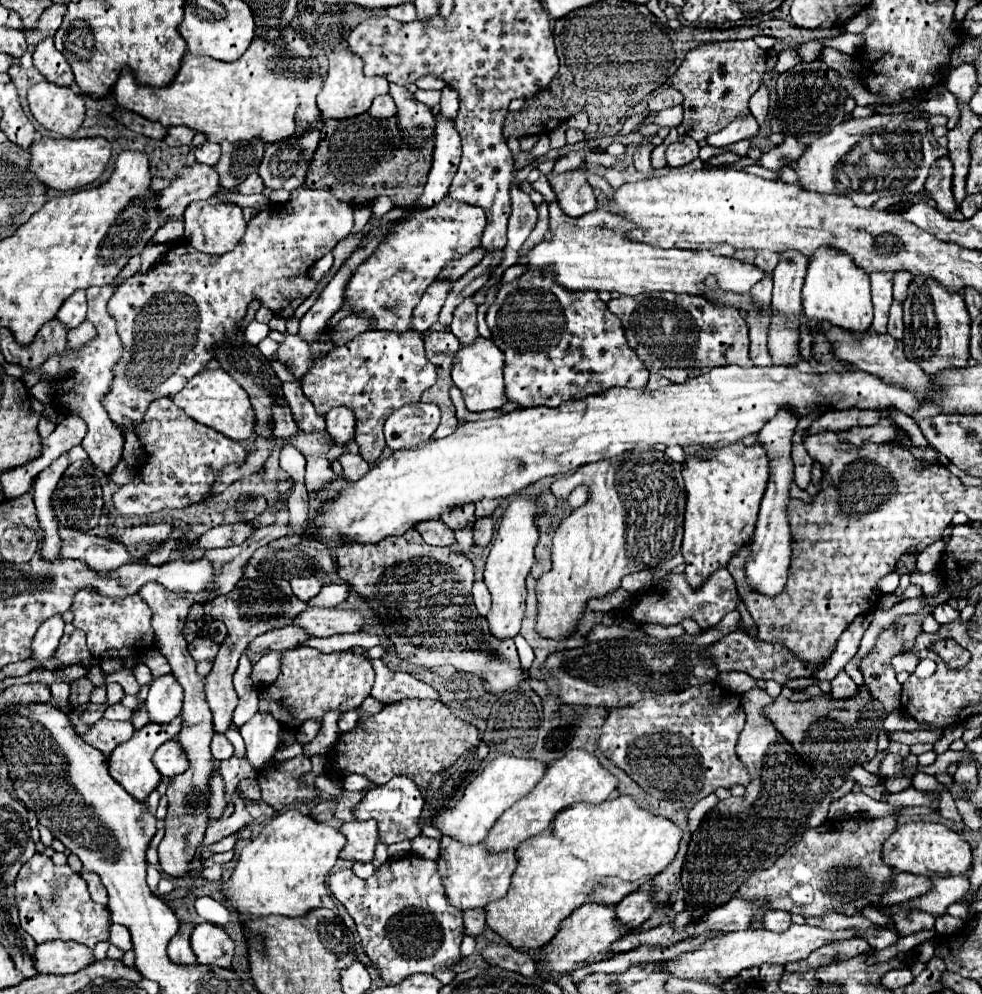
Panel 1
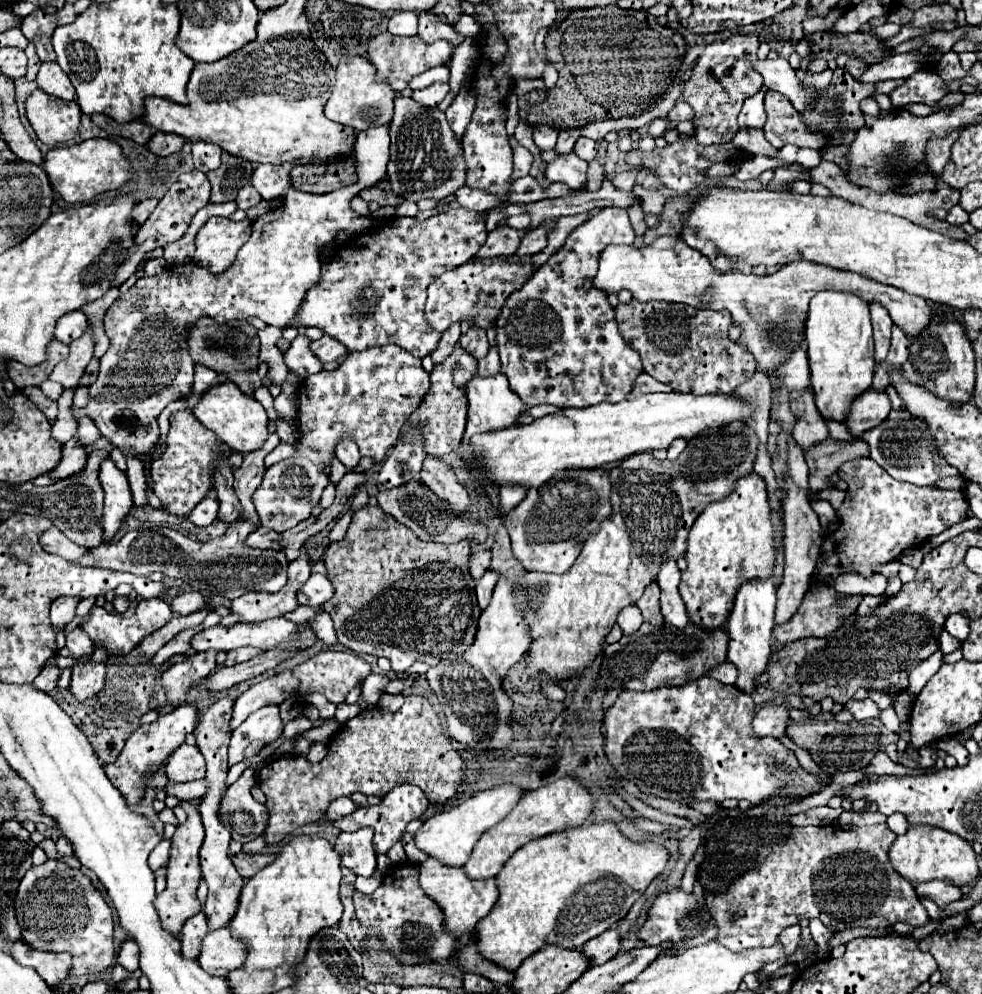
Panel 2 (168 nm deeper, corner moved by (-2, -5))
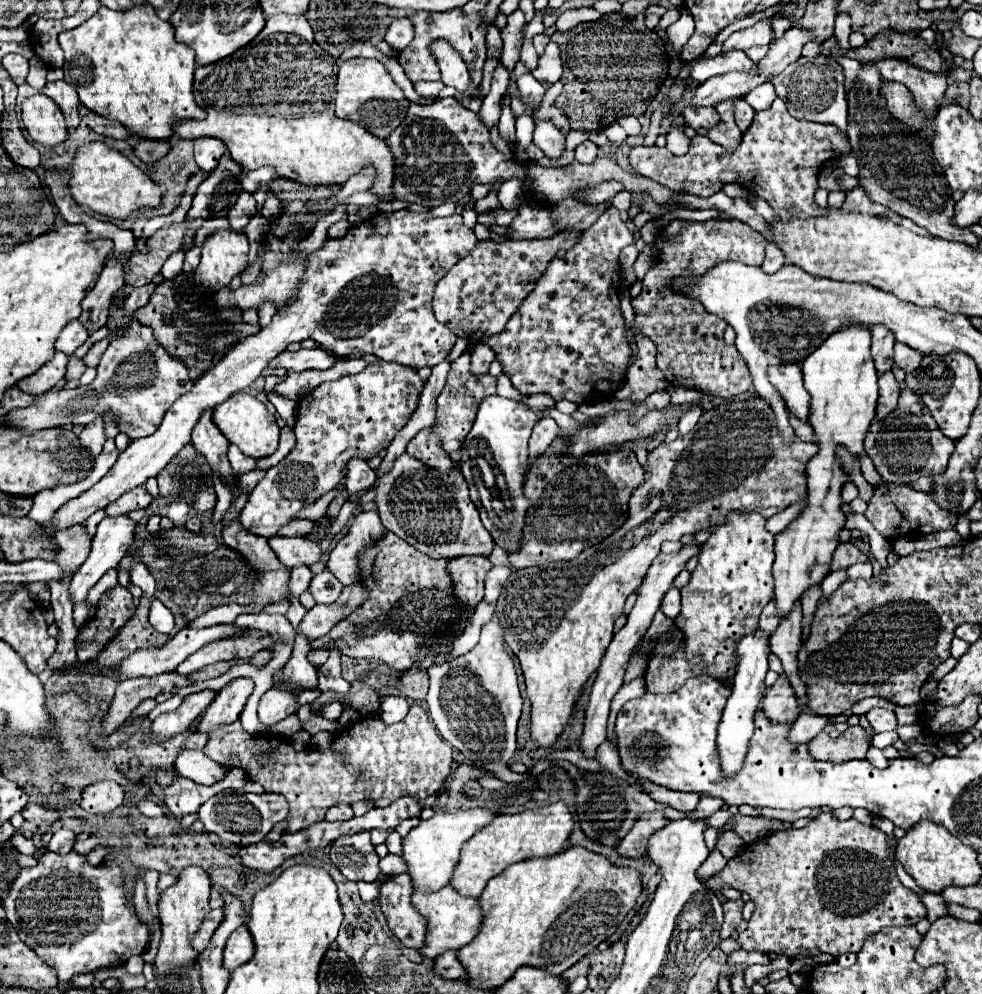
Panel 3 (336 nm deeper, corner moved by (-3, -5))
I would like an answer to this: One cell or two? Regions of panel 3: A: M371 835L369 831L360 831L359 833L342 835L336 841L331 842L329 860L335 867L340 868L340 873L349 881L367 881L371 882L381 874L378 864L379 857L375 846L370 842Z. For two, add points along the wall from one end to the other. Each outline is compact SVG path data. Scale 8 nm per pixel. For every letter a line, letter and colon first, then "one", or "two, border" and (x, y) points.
A: one

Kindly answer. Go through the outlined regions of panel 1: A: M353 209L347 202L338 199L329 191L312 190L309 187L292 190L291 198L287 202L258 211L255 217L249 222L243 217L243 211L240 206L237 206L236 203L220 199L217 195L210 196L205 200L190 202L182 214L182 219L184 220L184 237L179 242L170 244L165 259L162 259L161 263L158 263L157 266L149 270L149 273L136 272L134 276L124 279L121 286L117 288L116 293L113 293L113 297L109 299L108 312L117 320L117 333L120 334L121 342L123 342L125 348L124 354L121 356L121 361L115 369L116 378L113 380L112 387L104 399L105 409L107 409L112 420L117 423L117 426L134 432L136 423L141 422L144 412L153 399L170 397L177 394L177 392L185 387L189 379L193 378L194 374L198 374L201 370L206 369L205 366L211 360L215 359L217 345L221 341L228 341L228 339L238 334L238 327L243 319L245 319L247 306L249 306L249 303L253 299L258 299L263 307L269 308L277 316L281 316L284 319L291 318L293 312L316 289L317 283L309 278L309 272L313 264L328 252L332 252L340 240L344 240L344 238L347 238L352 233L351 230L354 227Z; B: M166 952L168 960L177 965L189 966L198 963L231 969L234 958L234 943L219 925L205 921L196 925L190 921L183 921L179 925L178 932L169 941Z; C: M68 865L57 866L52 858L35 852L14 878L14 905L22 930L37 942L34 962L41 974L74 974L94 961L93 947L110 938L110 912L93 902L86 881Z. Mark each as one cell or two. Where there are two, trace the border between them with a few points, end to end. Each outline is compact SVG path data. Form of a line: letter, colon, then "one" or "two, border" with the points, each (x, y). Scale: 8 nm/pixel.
A: two, border (248, 222), (240, 240), (230, 250), (217, 255), (199, 251), (183, 238)
B: two, border (196, 925), (190, 931), (189, 945), (197, 962)
C: two, border (38, 944), (50, 939), (62, 939), (83, 943), (92, 949)

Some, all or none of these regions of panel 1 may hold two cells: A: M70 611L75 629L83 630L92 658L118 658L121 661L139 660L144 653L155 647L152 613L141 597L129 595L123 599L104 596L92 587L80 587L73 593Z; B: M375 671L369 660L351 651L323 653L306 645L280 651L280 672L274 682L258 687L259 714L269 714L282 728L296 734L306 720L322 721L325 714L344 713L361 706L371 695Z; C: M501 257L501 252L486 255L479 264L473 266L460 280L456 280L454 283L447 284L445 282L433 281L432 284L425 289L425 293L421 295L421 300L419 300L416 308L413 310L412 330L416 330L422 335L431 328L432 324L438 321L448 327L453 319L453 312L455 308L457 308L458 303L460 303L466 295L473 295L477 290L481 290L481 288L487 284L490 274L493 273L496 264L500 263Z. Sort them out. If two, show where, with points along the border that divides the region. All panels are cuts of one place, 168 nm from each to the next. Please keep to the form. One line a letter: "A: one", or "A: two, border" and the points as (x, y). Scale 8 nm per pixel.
A: one
B: one
C: two, border (453, 283), (446, 293), (446, 298), (439, 310), (438, 320)

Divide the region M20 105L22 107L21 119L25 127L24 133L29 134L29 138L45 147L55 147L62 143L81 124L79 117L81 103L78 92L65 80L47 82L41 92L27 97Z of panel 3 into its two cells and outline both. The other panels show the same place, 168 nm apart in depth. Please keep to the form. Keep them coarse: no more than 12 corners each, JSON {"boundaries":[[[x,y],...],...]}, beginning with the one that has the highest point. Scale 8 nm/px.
{"boundaries":[[[65,80],[47,82],[41,92],[53,99],[72,134],[81,124],[76,89]],[[36,92],[21,102],[29,138],[55,147],[69,136],[64,113]]]}

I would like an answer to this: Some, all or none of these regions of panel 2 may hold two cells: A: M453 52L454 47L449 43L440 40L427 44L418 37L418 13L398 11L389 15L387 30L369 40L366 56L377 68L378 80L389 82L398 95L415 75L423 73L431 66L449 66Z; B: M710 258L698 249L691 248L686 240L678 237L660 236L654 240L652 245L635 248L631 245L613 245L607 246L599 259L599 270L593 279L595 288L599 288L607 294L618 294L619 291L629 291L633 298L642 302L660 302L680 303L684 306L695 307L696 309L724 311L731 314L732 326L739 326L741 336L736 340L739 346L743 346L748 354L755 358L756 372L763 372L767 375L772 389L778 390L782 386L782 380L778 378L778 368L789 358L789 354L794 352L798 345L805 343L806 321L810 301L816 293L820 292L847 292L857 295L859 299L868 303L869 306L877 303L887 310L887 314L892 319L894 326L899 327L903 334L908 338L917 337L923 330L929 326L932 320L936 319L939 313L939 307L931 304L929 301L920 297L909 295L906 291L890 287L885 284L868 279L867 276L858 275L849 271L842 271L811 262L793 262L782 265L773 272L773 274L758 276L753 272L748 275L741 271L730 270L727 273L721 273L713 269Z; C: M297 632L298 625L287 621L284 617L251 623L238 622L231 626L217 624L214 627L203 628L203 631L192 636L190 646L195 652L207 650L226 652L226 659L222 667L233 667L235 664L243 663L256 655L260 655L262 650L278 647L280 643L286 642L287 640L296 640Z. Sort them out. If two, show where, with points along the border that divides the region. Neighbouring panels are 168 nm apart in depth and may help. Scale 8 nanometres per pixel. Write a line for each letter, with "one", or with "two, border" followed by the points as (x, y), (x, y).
A: two, border (386, 31), (395, 35), (417, 35)
B: one
C: two, border (260, 651), (253, 646), (243, 646), (226, 652)

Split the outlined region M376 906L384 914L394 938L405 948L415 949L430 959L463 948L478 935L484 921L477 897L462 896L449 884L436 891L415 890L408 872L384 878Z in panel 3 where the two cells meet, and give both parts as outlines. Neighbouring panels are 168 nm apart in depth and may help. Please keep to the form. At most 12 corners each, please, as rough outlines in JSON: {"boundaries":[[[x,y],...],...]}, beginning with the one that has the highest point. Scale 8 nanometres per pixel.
{"boundaries":[[[408,872],[383,880],[376,906],[394,938],[419,951],[428,925]],[[449,884],[414,890],[427,919],[419,952],[436,959],[478,935],[484,913],[477,897]]]}

